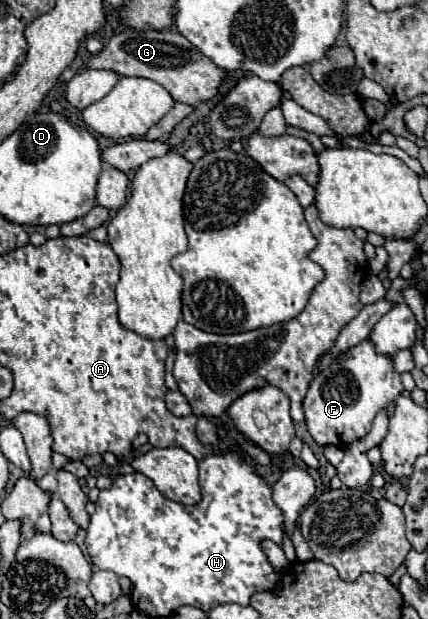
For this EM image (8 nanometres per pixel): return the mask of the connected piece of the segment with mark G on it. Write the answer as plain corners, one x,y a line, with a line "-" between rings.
126,30
116,34
102,52
90,56
84,62
84,68
94,70
112,70
120,76
142,76
164,86
174,100
196,106
198,102
210,100
216,96
218,86
224,78
224,70
212,64
210,58
202,56
184,36
168,30

